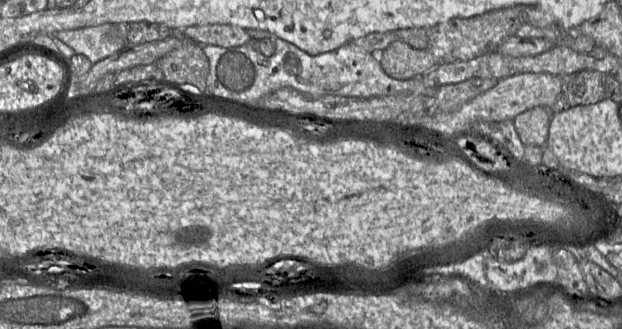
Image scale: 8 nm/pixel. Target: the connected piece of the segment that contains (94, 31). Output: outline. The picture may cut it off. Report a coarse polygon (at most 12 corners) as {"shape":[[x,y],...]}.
{"shape":[[128,24],[60,31],[55,37],[94,64],[128,48]]}

